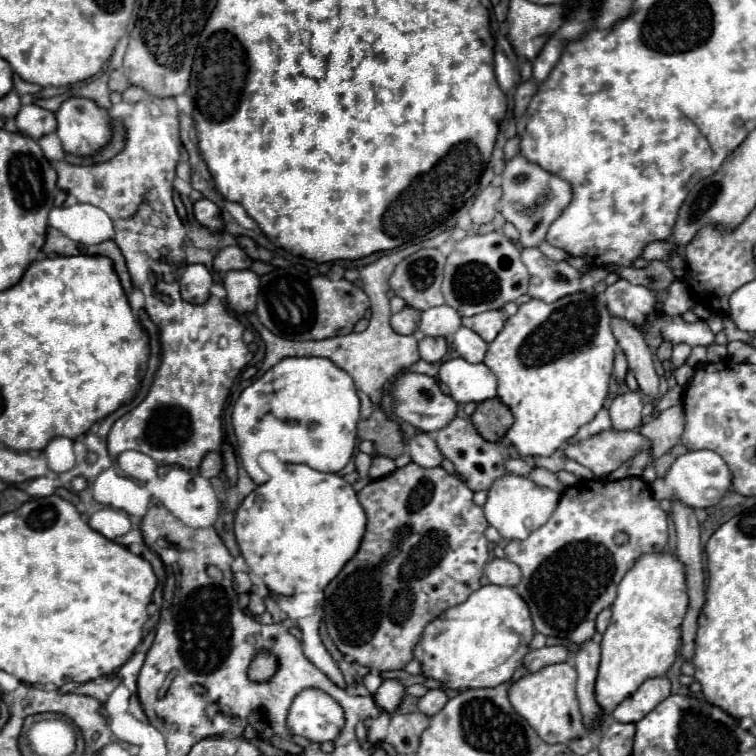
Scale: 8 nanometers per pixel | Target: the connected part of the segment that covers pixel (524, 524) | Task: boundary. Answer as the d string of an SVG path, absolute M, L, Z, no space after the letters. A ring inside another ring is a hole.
M505 473L497 477L491 489L487 491L487 503L483 505L483 511L485 511L485 519L489 521L489 525L493 525L501 533L501 537L509 541L509 539L529 537L529 533L545 525L551 513L555 511L557 503L559 503L559 493L547 487L539 487L529 477Z

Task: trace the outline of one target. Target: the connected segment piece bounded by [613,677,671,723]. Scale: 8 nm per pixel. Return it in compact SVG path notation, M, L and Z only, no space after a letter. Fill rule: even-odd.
M667 677L647 679L633 695L613 709L613 719L619 723L637 723L641 721L659 701L671 695L671 681Z

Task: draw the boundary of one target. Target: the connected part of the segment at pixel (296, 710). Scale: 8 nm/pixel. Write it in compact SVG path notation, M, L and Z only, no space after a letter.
M303 689L289 707L287 731L313 743L333 743L343 725L343 707L321 689Z

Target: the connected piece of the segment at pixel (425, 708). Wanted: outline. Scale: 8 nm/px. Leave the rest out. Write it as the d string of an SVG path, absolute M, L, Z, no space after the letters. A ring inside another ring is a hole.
M429 689L423 697L419 697L417 701L417 709L427 715L427 717L433 717L435 713L439 713L447 703L447 695L443 689Z

